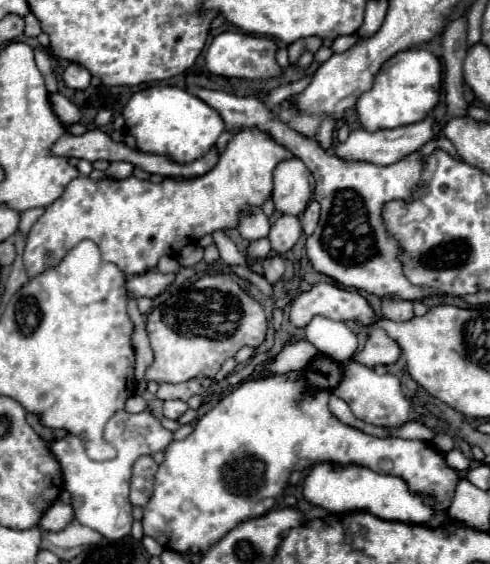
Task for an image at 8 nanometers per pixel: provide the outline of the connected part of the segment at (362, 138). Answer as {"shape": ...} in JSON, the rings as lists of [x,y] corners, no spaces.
{"shape":[[[421,120],[417,124],[409,124],[409,126],[401,126],[401,128],[393,128],[393,130],[377,130],[377,132],[367,132],[363,128],[353,130],[349,134],[349,138],[345,142],[337,142],[335,146],[335,156],[339,156],[345,162],[371,162],[371,164],[379,164],[379,166],[389,166],[397,160],[401,160],[403,156],[419,150],[425,142],[429,142],[433,138],[433,120]]]}

